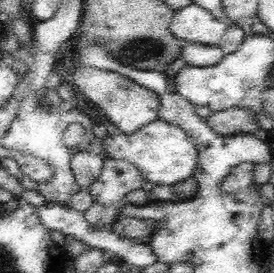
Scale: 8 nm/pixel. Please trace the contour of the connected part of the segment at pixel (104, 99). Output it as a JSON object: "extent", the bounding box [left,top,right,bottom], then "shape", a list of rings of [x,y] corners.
{"extent":[72,64,160,133],"shape":[[[76,64],[73,66],[72,83],[89,101],[93,101],[97,107],[101,107],[109,121],[114,123],[123,133],[135,133],[137,129],[141,129],[147,123],[158,118],[160,100],[157,93],[123,77],[116,71],[105,71],[96,67]]]}

